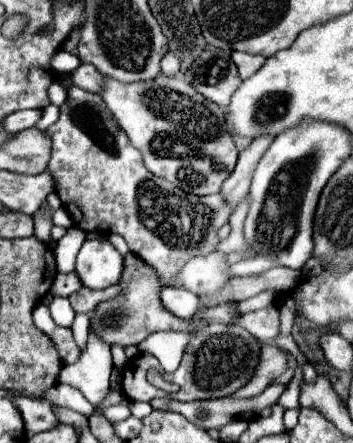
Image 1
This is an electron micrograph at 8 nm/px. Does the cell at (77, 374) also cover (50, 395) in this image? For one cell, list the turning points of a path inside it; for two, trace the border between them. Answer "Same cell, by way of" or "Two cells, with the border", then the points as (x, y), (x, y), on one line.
Two cells, with the border (56, 383), (74, 386), (75, 388), (77, 388), (77, 390), (80, 390), (83, 393), (83, 396), (85, 396), (85, 398), (93, 406), (98, 407)

